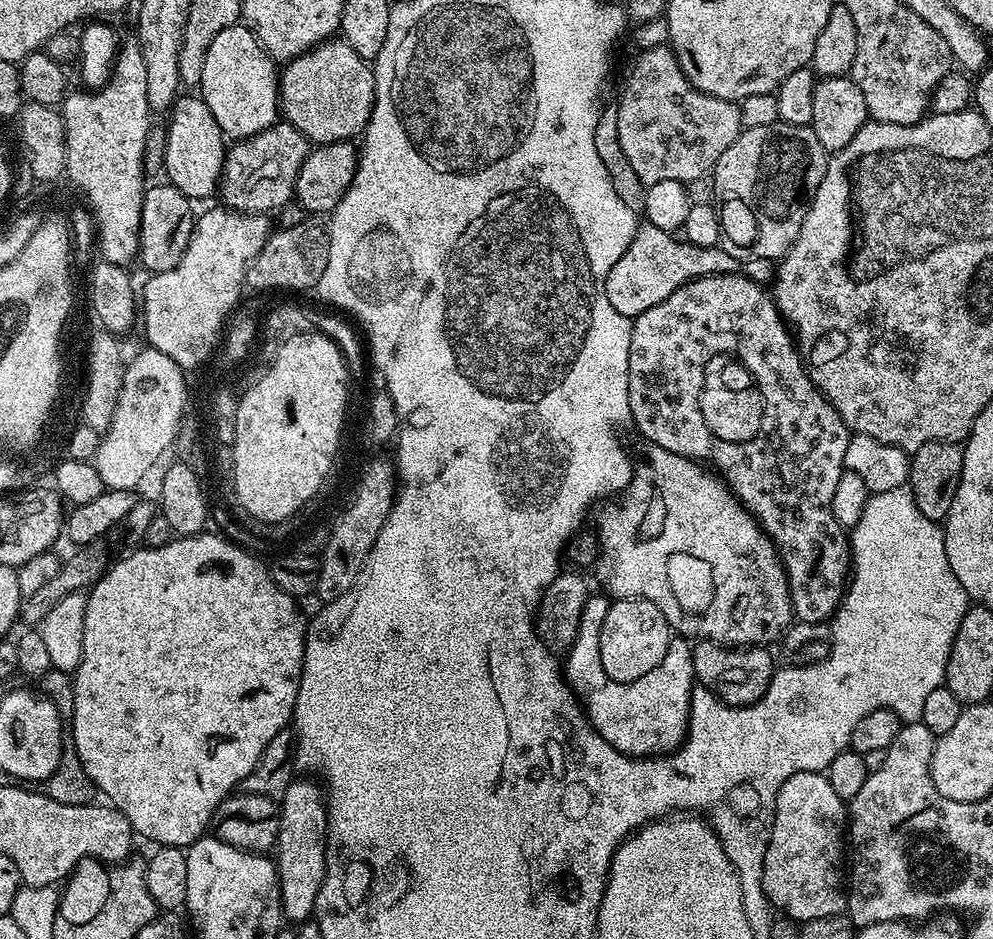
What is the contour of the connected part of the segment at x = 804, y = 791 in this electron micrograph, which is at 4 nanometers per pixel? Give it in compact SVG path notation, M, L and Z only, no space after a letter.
M795 772L786 778L782 790L778 790L774 826L762 870L762 886L773 909L780 911L781 908L787 919L797 922L841 915L848 906L844 848L846 852L846 801L834 794L827 775L824 772Z

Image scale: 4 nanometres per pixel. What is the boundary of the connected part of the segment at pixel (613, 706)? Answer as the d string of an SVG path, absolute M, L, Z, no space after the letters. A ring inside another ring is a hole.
M599 595L588 597L582 610L578 636L563 661L562 675L576 693L596 733L606 738L614 750L633 758L667 756L680 747L688 732L688 714L692 711L690 698L696 678L692 665L692 644L684 638L672 638L665 657L654 670L629 684L616 682L602 668L599 654L599 634L605 609L610 604L607 595Z

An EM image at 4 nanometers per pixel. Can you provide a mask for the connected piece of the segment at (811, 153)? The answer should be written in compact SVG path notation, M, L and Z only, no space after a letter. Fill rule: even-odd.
M809 125L744 128L711 171L724 252L737 262L783 258L802 230L812 195L826 174L828 158Z

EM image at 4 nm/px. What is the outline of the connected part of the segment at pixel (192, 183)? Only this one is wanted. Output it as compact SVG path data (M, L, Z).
M181 95L166 116L168 137L166 138L166 162L164 171L167 183L172 184L193 202L215 197L220 187L220 175L224 169L226 137L214 122L210 106L199 95Z

